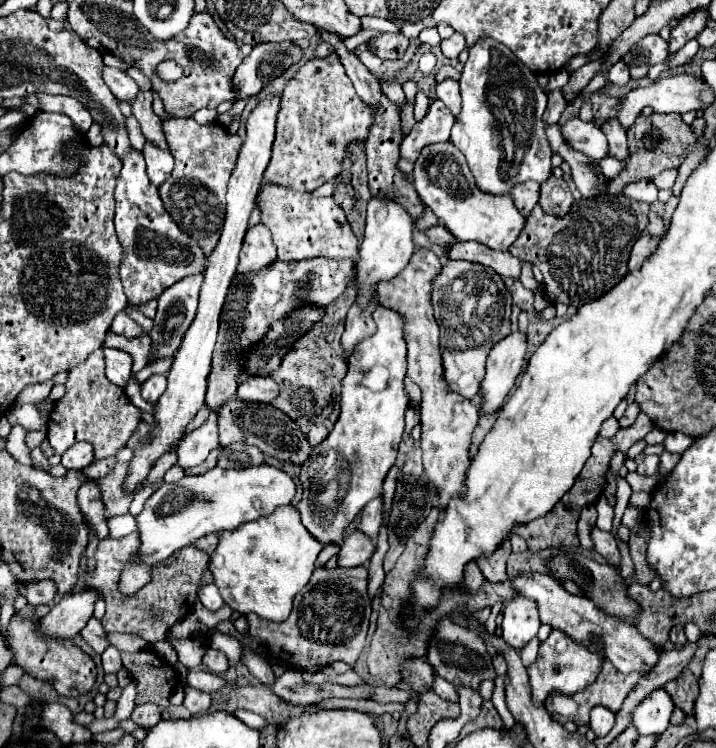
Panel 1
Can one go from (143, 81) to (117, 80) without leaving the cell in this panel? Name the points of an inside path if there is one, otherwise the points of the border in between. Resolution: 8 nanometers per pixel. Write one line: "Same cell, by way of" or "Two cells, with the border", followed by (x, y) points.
Two cells, with the border (126, 71), (128, 76), (139, 86), (139, 91)

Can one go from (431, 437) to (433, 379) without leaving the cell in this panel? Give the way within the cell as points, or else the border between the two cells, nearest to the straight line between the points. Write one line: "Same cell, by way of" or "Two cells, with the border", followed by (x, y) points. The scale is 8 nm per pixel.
Same cell, by way of (436, 433), (431, 406)

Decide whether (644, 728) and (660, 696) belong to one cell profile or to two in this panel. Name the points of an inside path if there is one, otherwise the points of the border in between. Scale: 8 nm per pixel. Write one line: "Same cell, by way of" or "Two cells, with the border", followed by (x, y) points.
Same cell, by way of (644, 717)

